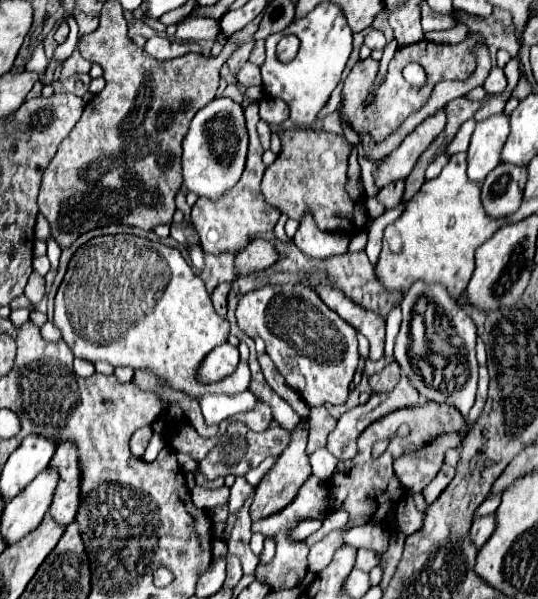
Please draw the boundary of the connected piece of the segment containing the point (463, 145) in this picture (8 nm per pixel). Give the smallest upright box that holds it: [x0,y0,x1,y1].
[447,119,475,155]

